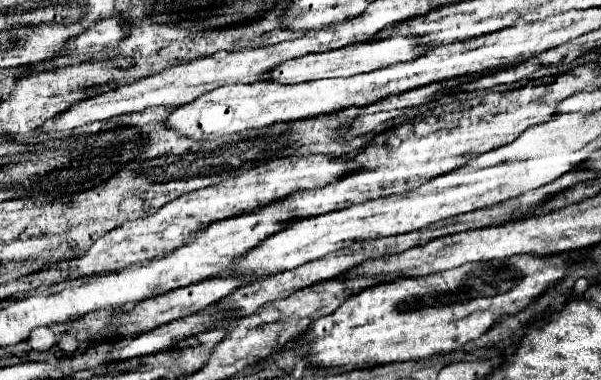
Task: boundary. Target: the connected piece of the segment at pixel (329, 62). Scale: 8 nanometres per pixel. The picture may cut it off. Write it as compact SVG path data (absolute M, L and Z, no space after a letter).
M395 36L395 38L375 40L375 42L361 42L361 44L353 44L353 46L343 46L341 50L329 50L329 52L321 52L321 54L305 54L301 58L293 58L289 62L283 62L265 80L267 82L269 80L283 82L283 84L299 84L299 82L311 82L311 80L319 80L319 78L353 76L353 74L361 74L361 72L379 70L379 68L391 66L391 64L407 62L407 60L413 60L419 56L423 56L423 44L417 38Z

